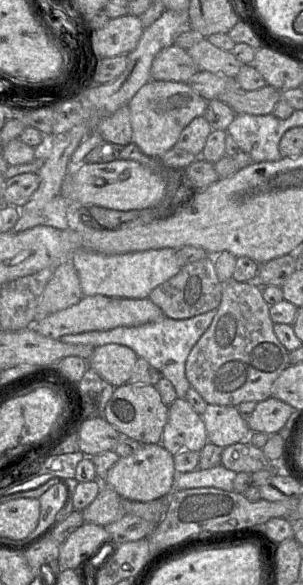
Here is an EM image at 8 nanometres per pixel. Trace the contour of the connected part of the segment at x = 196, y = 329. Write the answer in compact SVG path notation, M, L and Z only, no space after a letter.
M214 309L186 319L173 319L165 316L160 320L138 326L121 326L105 331L69 334L62 336L59 340L64 343L84 344L94 347L109 343L128 346L136 352L138 357L144 358L158 369L162 377L172 382L178 398L185 398L188 389L191 387L186 377L186 360L193 346L210 326L216 312L217 310Z

